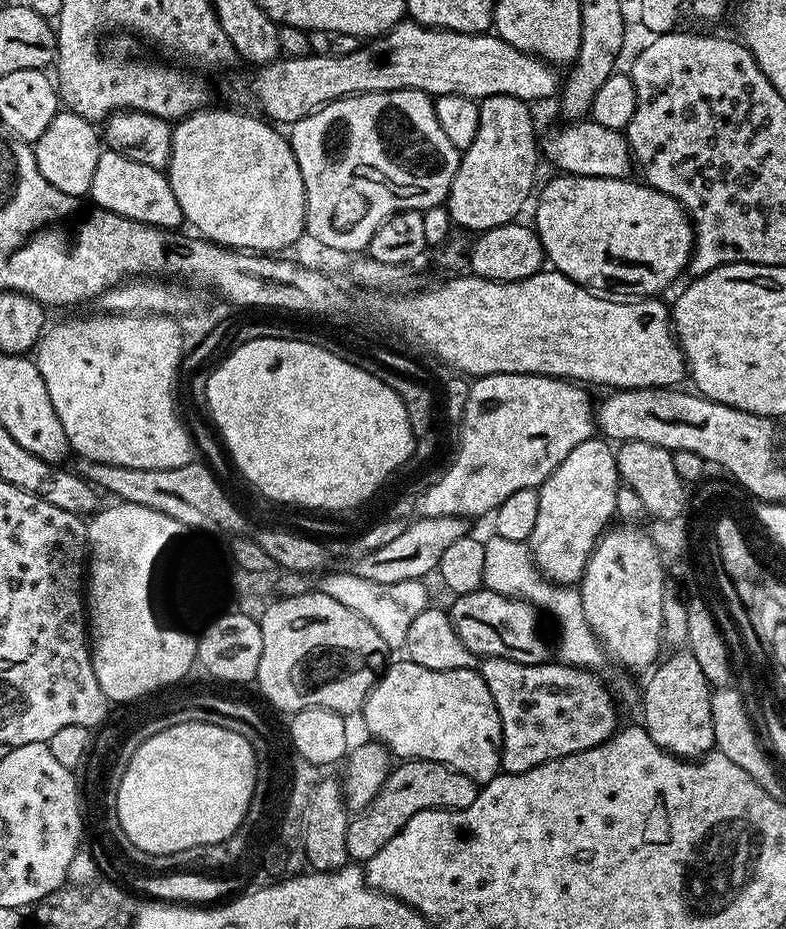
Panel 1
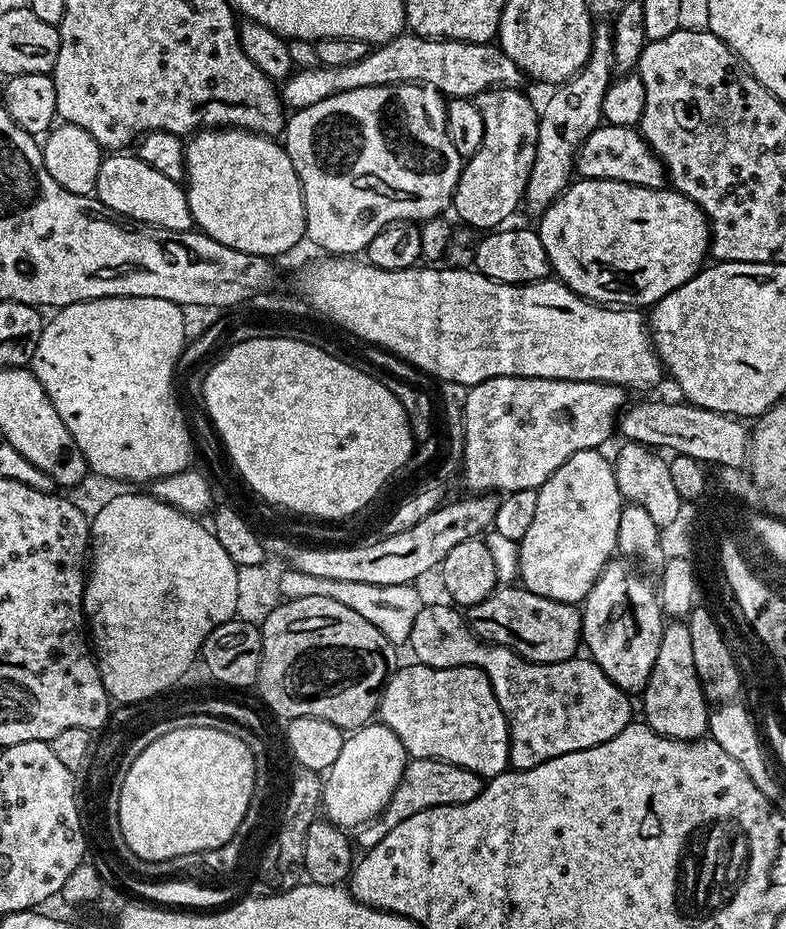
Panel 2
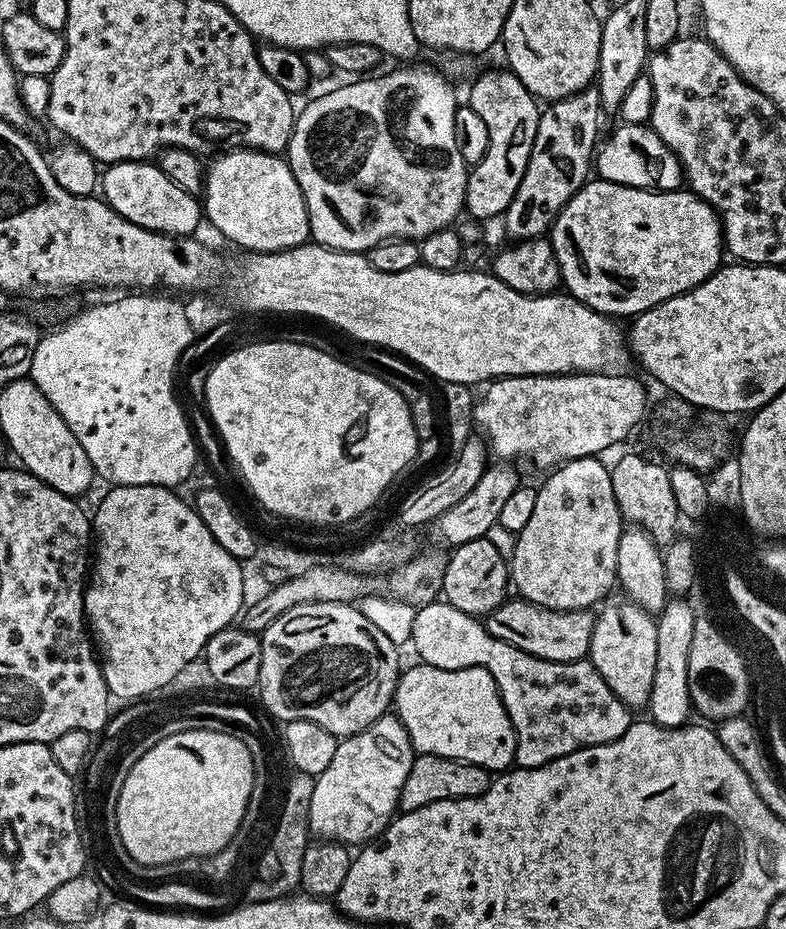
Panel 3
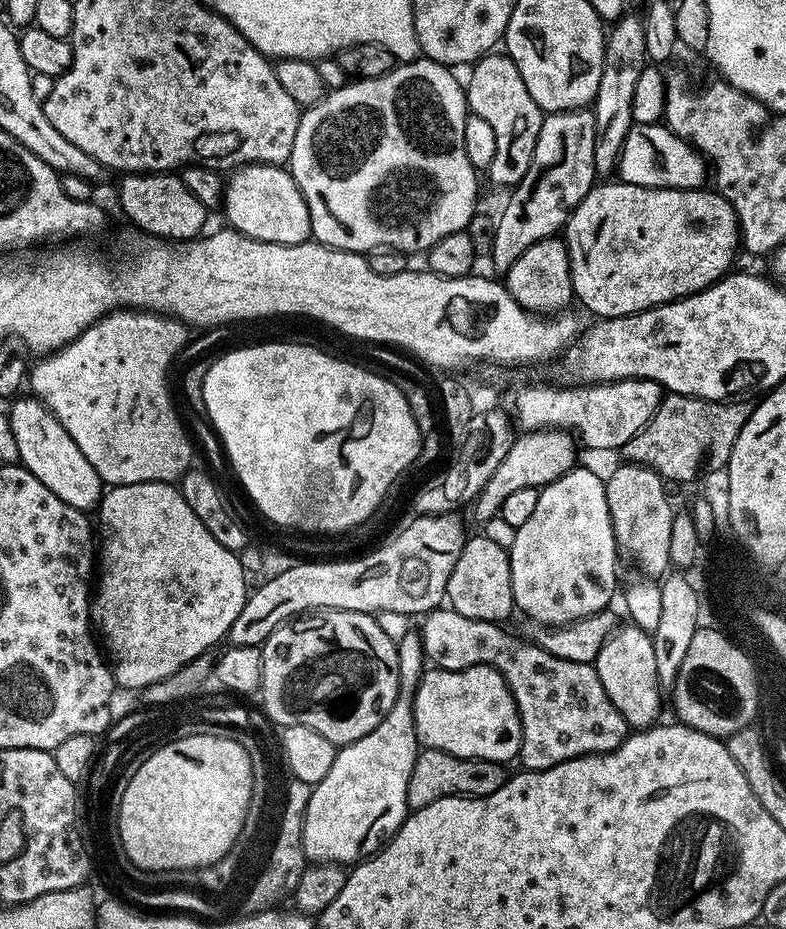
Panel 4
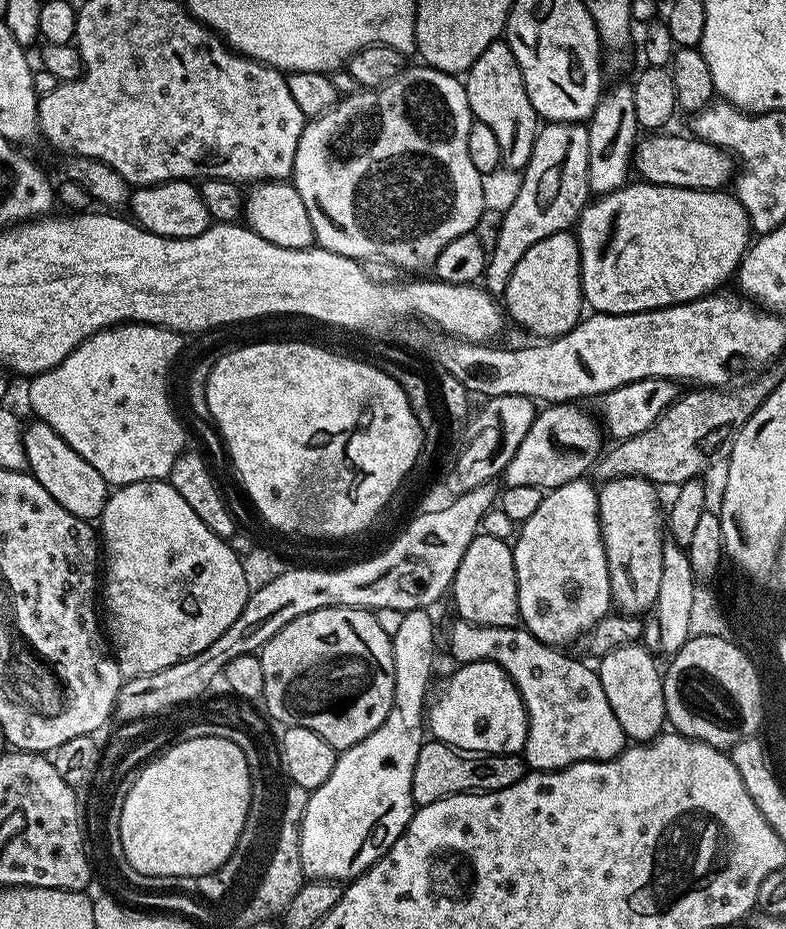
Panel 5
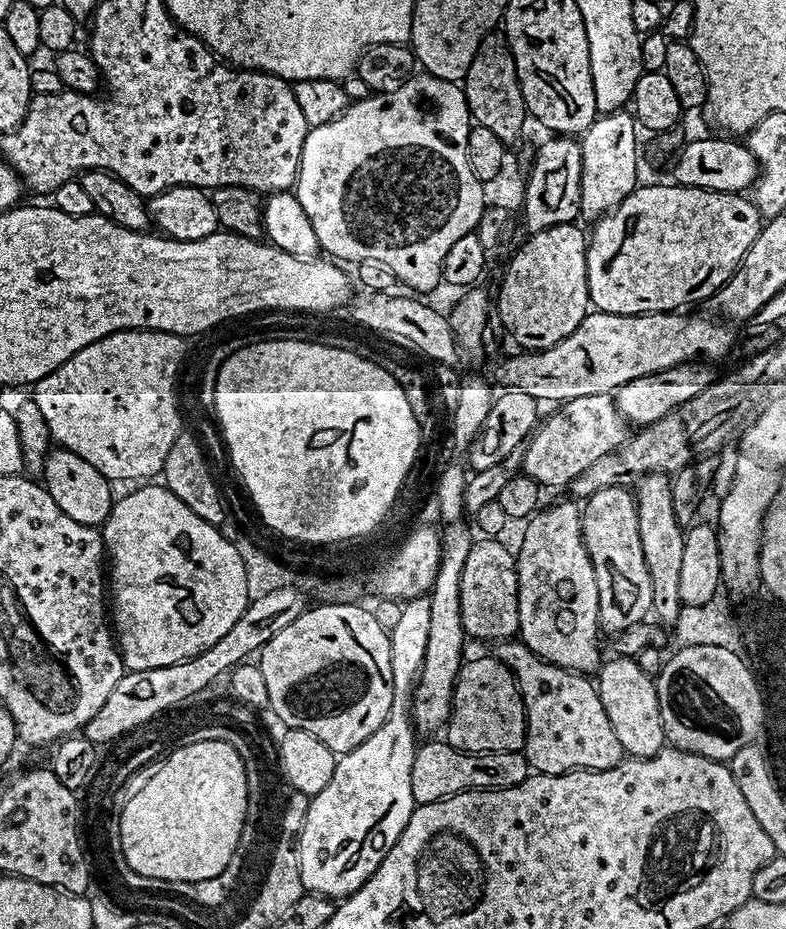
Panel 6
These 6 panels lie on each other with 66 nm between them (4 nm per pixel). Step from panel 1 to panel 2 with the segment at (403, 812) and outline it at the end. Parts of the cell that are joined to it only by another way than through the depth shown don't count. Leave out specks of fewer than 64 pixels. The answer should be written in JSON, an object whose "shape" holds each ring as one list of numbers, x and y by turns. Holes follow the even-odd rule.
{"shape":[[409,759,387,806,380,811,375,820,368,824,361,824,359,828,355,829,355,847,367,850,378,846,378,842,382,842,382,838,386,838,386,834,390,834,390,830,394,830,394,826,398,826,398,822,406,822,406,818,410,818,422,810,474,802,474,798,478,798,478,794,482,794,485,783,485,777,474,774,462,766,454,766,450,762]]}

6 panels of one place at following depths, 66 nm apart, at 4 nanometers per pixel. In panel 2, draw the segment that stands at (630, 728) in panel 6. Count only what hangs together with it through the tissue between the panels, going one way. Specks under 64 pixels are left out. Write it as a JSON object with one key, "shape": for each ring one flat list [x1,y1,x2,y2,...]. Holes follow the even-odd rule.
{"shape":[[613,558,582,602,582,640,586,652,588,648,587,655,614,686,629,694,643,693,666,627,657,589,648,585,647,575,639,576,636,570,635,563]]}

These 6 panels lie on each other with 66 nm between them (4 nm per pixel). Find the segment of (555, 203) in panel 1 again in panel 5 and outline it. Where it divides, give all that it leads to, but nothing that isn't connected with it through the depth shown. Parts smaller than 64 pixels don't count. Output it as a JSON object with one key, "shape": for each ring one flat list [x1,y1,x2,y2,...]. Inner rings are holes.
{"shape":[[628,182,624,187,617,189,616,192,606,193,604,195,597,195,591,202,585,204,583,212,580,213,578,221,578,239,580,242,580,289,584,292,584,303,593,313,609,312,610,314,630,314,631,312,649,312,655,308,668,308,671,304,689,304,692,300,699,300,700,297,706,296,717,291,716,288,719,284,724,284,728,279,733,279,734,273,740,267,740,261,744,258,744,253,748,251,750,247,750,225,748,222,748,215,746,210,742,206,742,202,736,200,735,195,728,190,705,190,702,188,671,188,670,186,662,186,661,184,650,184,647,182]]}

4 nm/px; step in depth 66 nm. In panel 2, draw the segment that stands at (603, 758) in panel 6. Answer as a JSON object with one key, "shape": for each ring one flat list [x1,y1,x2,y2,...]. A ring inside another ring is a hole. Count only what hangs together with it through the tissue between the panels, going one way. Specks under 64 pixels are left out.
{"shape":[[425,603,421,607,420,613,413,620,407,647,412,647,417,664,431,668,481,668,487,674,490,686,498,698,498,706,502,706,502,714,508,723,508,763,515,771,542,766,542,762,550,762,550,758,558,758,562,754,574,754,574,750,590,750,590,746,602,746,602,742,610,742,614,734,622,734,622,730,633,723,633,697,614,686,614,682,610,682,610,678,606,678,606,674,590,658,573,658,549,664,524,660,508,648,481,640,469,628,467,619,451,603,443,603]]}

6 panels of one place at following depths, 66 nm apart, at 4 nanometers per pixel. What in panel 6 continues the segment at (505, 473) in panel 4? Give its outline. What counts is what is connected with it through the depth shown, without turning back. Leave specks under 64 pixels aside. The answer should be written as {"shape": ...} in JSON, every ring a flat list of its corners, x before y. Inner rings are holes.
{"shape":[[590,394,586,398,563,401,557,412,539,421,530,439,523,445,523,475,548,488,571,485,582,470,586,470,602,454,610,454,628,441,630,425,616,408,616,401,609,394]]}

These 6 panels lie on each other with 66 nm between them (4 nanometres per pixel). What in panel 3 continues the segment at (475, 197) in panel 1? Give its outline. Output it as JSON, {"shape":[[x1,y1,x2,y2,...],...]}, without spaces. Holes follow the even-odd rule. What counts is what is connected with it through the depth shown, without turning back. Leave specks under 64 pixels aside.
{"shape":[[511,70,503,71,482,73,473,82,466,100,467,107,472,108,474,114,478,114,482,122,486,122,486,130,490,130,490,146,486,146,482,162,471,165,464,195,467,215,477,222,489,222,495,216,496,219,503,217,508,211,522,182,522,174,526,174,542,111,537,97,526,90,526,86,522,86,520,79]]}

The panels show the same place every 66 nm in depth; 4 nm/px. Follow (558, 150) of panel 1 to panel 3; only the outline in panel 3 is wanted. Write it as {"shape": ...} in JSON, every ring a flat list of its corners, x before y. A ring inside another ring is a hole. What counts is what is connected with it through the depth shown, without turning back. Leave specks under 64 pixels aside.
{"shape":[[623,122,617,125,608,137,605,135,599,141,594,153,594,172,599,179,631,188,650,188,653,192,674,192,685,183,684,167,680,165,678,158,670,150,670,146,666,146,666,142,658,138,658,134,652,127,648,124,625,124]]}

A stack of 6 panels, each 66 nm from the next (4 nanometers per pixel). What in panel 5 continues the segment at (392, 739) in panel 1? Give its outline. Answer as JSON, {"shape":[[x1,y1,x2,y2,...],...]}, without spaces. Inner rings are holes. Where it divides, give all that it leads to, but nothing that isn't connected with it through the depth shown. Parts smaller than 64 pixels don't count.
{"shape":[[489,660,462,664,448,680,448,685,426,708,426,728,431,739,440,740,465,754,523,753,528,733,528,715,514,682]]}

